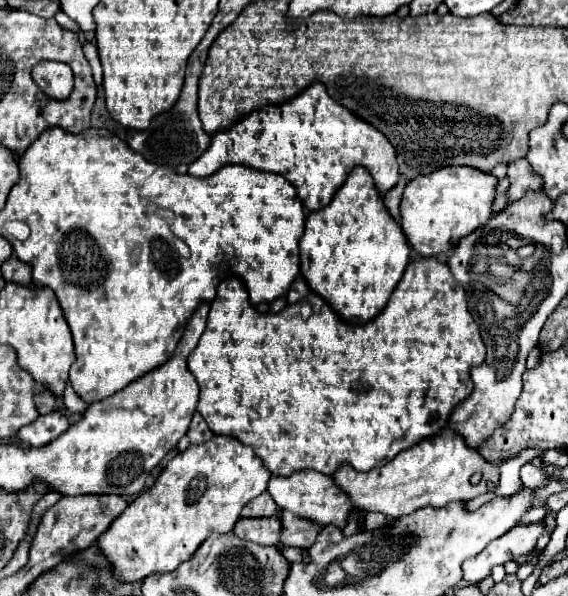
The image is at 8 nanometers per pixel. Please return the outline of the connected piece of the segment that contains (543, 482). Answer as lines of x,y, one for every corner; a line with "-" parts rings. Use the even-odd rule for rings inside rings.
528,462
528,464
524,464
522,470
520,470
520,480
522,480
522,484
524,484
526,488
538,490
538,488
548,486
550,474
548,474
544,468
536,468
536,466
532,466
532,464

